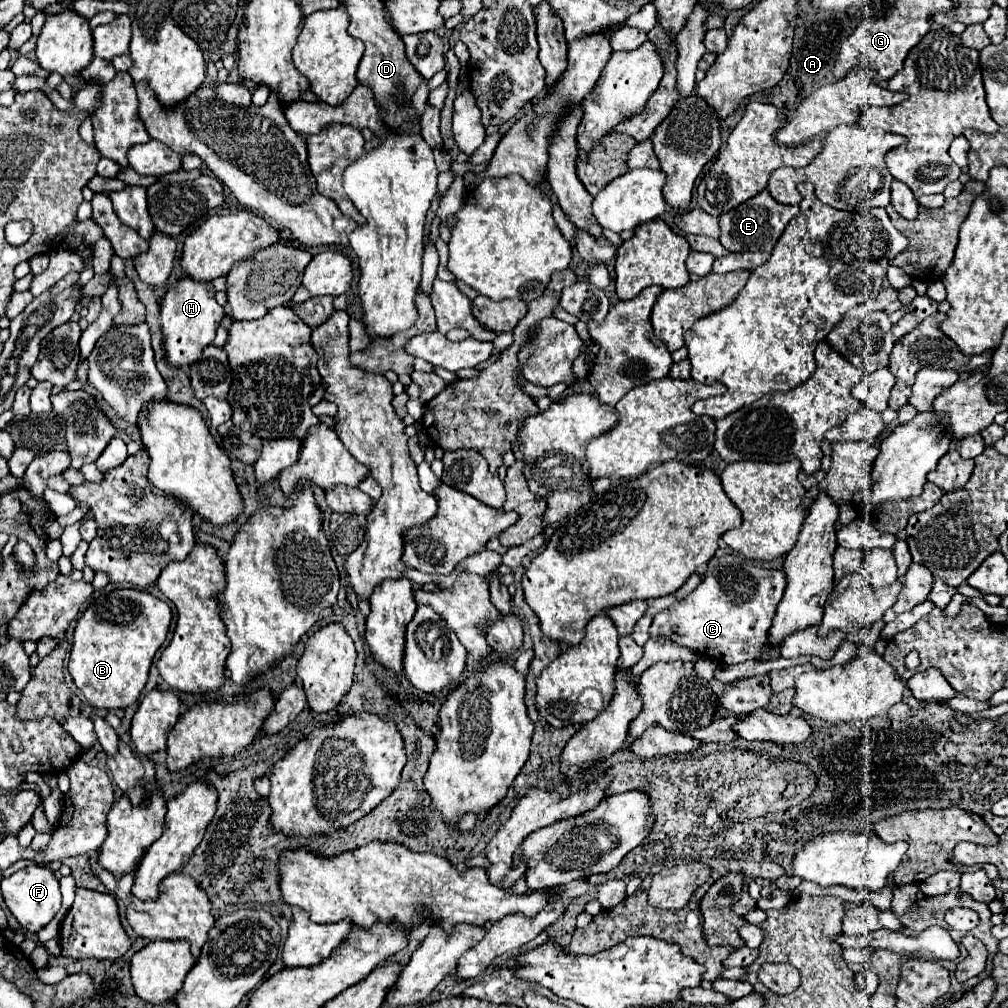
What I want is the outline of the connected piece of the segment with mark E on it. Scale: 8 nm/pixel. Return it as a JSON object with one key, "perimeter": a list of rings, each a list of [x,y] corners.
{"perimeter":[[[767,190],[759,192],[751,200],[743,202],[735,210],[723,214],[719,218],[721,222],[721,244],[729,252],[773,252],[775,244],[779,242],[787,222],[799,214],[799,206],[787,206],[777,202]]]}

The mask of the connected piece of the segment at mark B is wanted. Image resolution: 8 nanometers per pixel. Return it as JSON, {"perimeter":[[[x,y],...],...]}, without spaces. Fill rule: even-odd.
{"perimeter":[[[123,588],[95,596],[95,600],[77,620],[69,658],[69,674],[85,700],[93,708],[105,710],[135,704],[143,686],[147,684],[151,660],[167,638],[169,624],[169,604],[147,592]]]}

